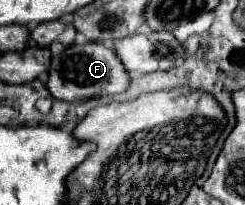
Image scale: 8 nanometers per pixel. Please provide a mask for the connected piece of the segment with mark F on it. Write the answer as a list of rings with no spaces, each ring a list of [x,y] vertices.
[[[87,41],[83,45],[69,45],[61,55],[55,55],[49,69],[47,89],[59,101],[81,101],[87,97],[117,95],[129,87],[129,73],[113,53],[103,43]]]

